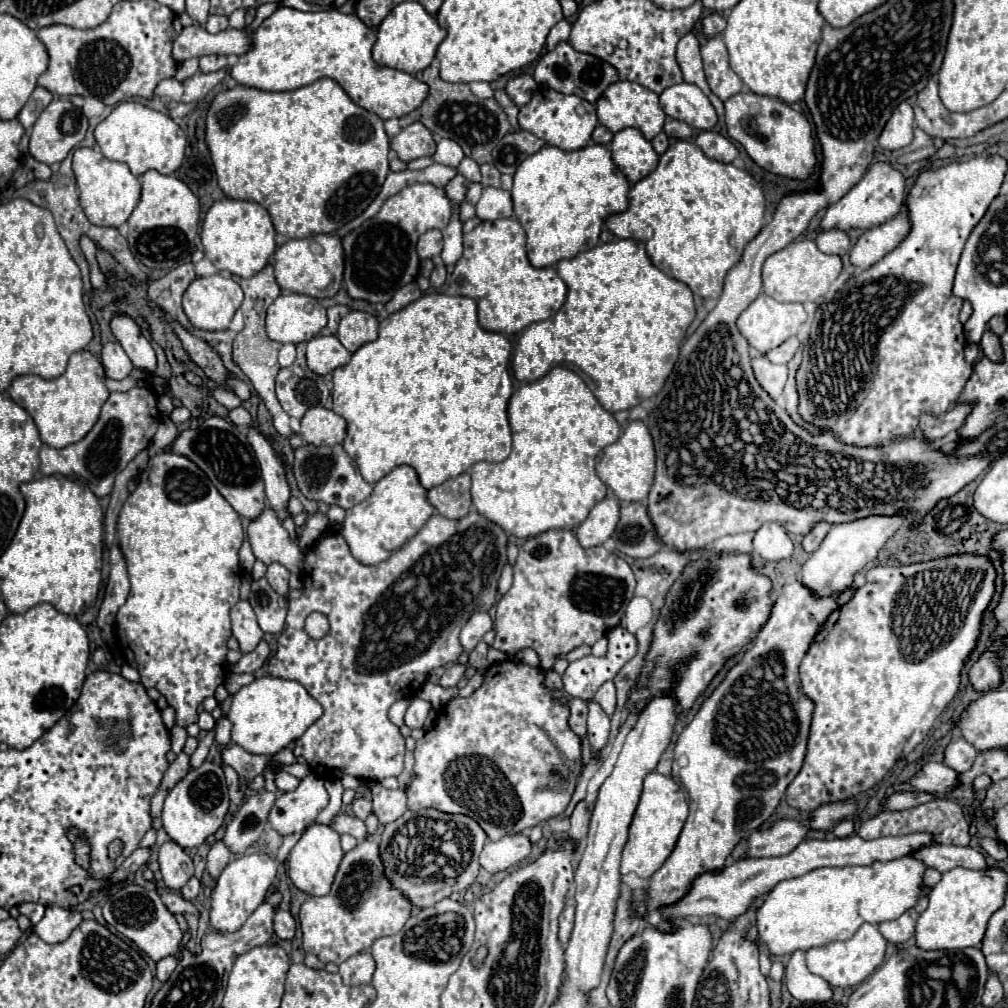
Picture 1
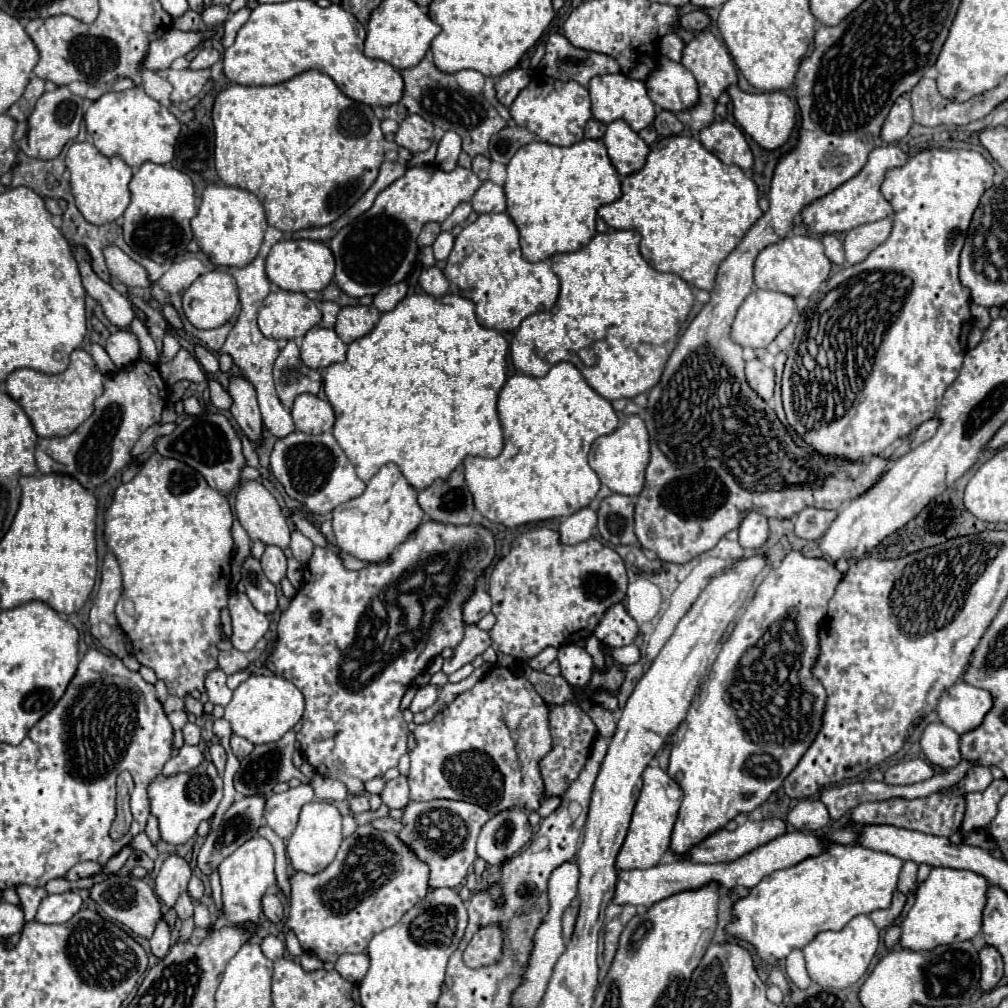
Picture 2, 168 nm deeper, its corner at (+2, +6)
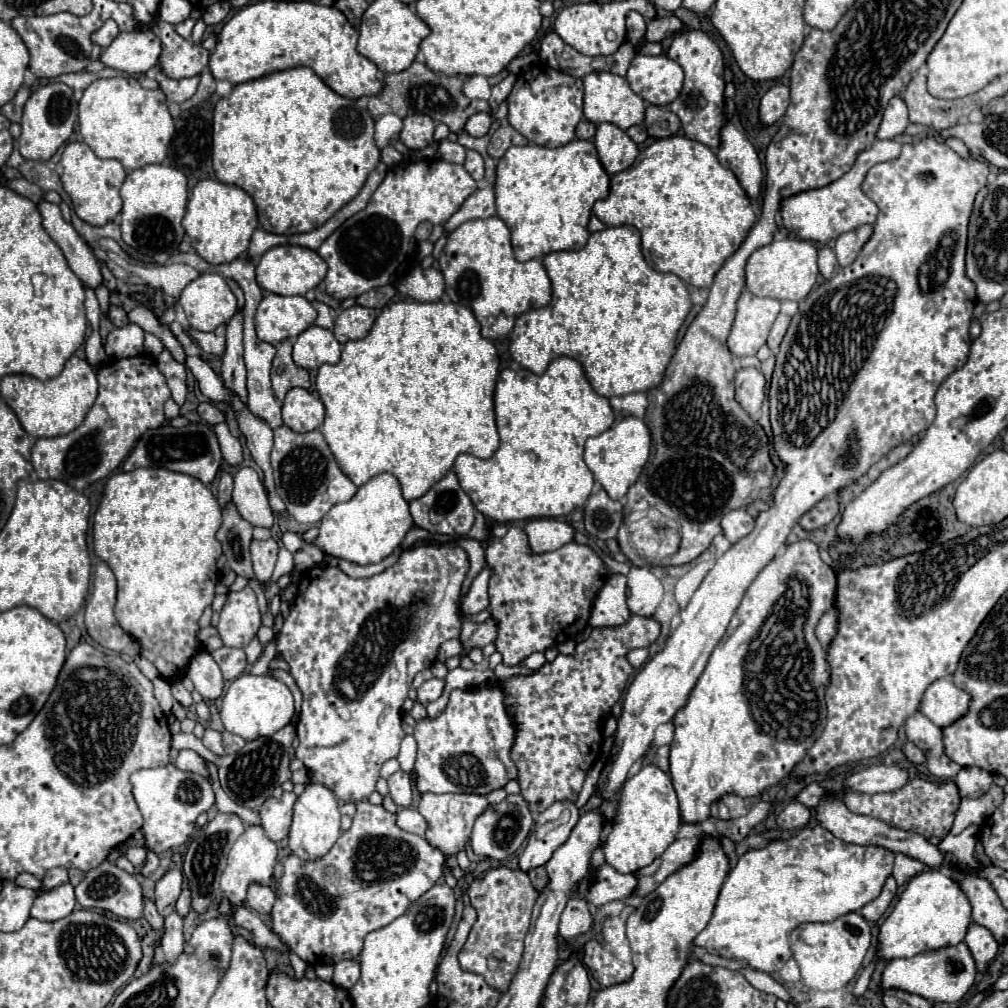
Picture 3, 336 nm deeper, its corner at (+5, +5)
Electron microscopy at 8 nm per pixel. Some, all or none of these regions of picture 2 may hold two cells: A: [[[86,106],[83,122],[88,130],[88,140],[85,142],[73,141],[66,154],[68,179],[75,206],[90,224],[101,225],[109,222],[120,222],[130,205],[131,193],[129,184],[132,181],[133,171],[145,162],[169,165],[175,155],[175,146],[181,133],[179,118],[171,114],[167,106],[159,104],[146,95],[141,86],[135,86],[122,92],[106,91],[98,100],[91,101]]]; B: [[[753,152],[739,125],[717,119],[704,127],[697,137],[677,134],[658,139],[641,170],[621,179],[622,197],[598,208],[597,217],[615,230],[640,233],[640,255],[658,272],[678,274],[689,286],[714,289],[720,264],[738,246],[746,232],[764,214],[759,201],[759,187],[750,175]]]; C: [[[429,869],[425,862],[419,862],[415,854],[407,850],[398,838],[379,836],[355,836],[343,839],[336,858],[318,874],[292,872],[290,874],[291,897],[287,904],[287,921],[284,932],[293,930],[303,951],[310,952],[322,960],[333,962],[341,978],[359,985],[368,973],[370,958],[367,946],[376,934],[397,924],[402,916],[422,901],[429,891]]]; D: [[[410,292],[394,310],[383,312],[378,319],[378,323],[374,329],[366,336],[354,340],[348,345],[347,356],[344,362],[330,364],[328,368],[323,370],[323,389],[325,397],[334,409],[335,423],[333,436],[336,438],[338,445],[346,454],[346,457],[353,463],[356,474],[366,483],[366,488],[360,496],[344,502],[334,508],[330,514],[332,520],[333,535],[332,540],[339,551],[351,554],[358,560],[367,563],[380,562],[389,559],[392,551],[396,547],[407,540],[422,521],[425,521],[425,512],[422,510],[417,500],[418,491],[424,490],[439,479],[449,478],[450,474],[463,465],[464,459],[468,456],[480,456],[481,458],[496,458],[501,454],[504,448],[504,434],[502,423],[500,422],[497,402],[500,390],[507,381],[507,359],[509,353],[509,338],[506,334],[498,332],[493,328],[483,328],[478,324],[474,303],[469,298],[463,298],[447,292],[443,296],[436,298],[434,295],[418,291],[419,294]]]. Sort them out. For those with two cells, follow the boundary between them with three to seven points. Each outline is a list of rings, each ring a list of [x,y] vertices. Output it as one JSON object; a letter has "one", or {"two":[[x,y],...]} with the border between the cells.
{"A":{"two":[[88,140],[101,153],[107,156],[119,155],[134,169]]},"B":{"two":[[697,137],[709,151],[722,161],[739,165],[749,172]]},"C":{"two":[[366,951],[342,953],[335,962]]},"D":{"two":[[367,483],[385,463],[393,462],[405,479],[417,491]]}}

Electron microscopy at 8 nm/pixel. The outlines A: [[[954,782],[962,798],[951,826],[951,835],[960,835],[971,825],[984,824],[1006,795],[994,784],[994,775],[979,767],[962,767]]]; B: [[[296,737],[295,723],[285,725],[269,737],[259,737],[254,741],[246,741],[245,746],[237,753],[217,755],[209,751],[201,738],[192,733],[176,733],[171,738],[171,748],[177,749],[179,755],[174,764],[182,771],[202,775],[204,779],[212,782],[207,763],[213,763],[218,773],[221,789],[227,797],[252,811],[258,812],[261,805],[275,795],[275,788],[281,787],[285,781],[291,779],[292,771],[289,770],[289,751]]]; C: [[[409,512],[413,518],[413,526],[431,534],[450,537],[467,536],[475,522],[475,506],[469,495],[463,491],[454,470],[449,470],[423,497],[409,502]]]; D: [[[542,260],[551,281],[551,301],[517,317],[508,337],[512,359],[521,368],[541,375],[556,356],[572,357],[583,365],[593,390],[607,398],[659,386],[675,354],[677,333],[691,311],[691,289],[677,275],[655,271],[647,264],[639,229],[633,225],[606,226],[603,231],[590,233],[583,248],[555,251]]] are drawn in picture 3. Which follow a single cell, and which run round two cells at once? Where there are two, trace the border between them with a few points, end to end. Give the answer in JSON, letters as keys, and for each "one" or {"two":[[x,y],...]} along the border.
{"A":{"two":[[994,784],[981,796],[962,798]]},"B":{"two":[[179,751],[183,748],[189,748],[208,762]]},"C":"one","D":"one"}

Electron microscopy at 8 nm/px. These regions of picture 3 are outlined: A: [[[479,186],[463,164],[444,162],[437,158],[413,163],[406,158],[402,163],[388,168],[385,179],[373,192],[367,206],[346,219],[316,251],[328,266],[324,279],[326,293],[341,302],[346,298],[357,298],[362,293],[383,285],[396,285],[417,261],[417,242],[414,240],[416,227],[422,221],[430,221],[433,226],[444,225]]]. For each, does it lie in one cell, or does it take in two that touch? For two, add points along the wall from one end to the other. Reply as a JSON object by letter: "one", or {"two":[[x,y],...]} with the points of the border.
{"A":"one"}

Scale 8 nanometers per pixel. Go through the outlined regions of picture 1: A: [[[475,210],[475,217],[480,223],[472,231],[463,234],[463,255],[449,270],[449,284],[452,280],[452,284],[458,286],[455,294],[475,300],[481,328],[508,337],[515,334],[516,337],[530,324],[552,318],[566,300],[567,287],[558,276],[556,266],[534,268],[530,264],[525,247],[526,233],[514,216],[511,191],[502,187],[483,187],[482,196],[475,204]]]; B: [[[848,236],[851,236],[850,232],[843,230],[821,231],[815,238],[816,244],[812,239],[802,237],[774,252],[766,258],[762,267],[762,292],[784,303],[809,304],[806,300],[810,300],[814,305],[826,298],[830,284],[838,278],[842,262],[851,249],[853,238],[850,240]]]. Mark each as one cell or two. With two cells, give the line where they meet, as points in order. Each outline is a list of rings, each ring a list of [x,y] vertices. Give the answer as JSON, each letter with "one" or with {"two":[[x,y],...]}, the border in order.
{"A":{"two":[[513,216],[496,219],[480,221]]},"B":{"two":[[816,243],[822,251],[839,255],[843,258]]}}

